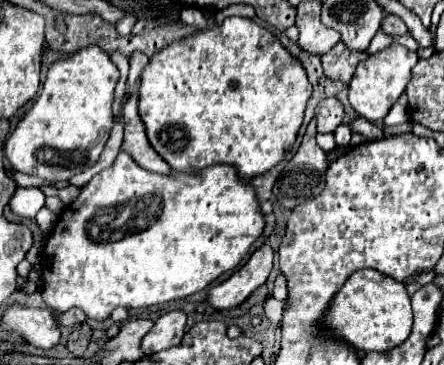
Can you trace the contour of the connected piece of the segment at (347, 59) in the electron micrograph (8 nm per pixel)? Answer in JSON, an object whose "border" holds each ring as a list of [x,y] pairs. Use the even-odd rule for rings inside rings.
{"border":[[[336,43],[336,47],[332,47],[332,51],[322,57],[324,75],[332,81],[348,83],[356,65],[364,59],[368,59],[366,51],[352,51],[344,43]]]}

